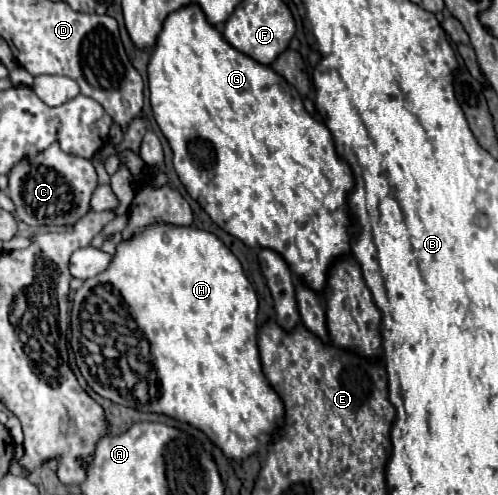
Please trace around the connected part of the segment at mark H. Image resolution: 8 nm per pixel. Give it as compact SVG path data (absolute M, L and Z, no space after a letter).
M153 222L145 226L139 234L133 234L129 240L121 240L115 248L115 254L107 270L103 270L93 278L87 278L73 296L71 350L75 354L75 364L79 372L83 374L85 382L93 392L121 406L129 406L141 412L167 414L171 418L187 422L203 430L225 452L225 456L233 460L243 460L261 446L267 446L275 428L283 422L283 404L261 372L261 360L257 350L257 294L251 282L247 280L237 256L215 234L207 230L191 226L175 226L167 222Z

